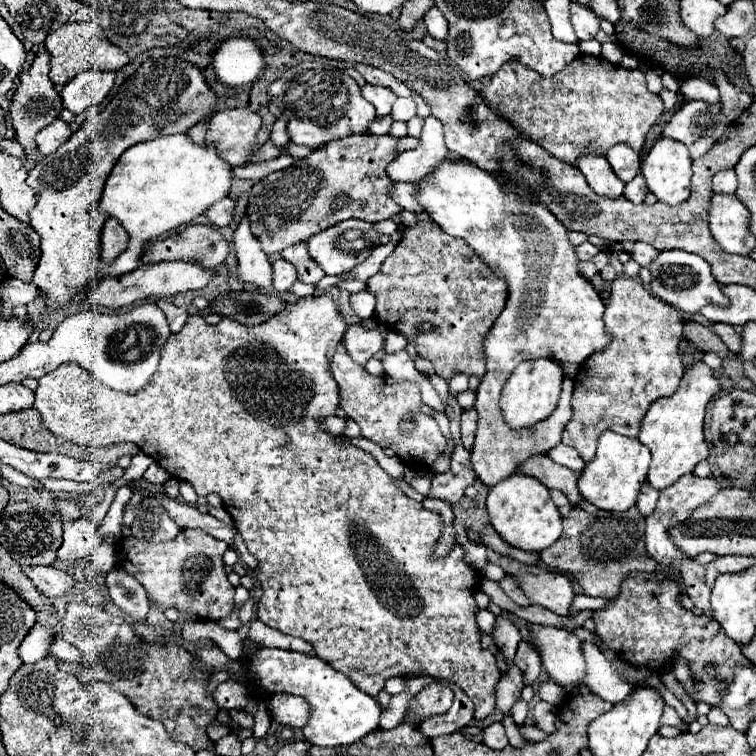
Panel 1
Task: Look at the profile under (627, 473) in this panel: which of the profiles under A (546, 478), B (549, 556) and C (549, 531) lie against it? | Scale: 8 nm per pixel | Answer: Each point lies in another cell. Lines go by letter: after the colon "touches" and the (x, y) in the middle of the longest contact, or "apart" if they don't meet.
A: touches (578, 488)
B: touches (617, 511)
C: apart

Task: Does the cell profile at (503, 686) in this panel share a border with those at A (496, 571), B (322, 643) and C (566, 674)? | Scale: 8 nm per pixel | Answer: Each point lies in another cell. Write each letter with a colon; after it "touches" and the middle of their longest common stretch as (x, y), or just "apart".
A: apart
B: touches (494, 689)
C: apart

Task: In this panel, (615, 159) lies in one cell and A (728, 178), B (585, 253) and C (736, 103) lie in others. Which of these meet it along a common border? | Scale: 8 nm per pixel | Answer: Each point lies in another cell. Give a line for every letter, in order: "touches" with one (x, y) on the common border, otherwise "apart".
A: apart
B: apart
C: apart

